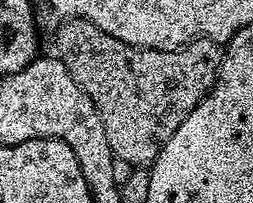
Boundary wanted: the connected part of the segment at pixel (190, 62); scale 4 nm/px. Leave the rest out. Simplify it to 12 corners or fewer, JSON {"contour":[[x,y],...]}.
{"contour":[[89,19],[55,54],[112,154],[151,165],[216,86],[222,47],[130,47]]}

